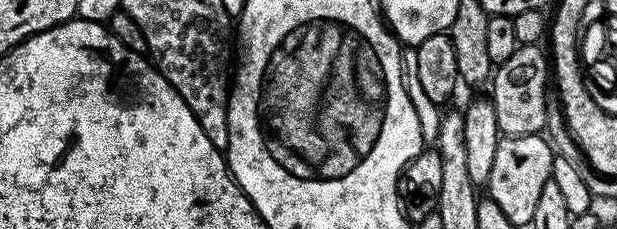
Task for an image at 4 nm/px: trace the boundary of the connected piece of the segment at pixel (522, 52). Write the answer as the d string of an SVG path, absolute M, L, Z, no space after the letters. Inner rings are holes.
M518 44L515 55L507 59L507 63L496 66L491 77L493 94L491 100L495 107L495 119L499 123L502 134L507 137L518 137L528 133L540 134L545 120L549 117L549 101L545 92L551 89L551 61L541 50L540 44Z

